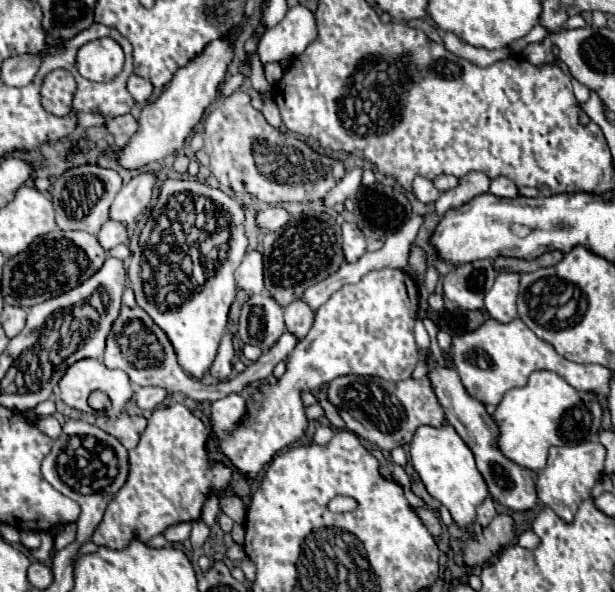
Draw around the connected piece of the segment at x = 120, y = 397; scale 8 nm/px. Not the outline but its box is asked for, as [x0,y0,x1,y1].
[58,359,134,417]

